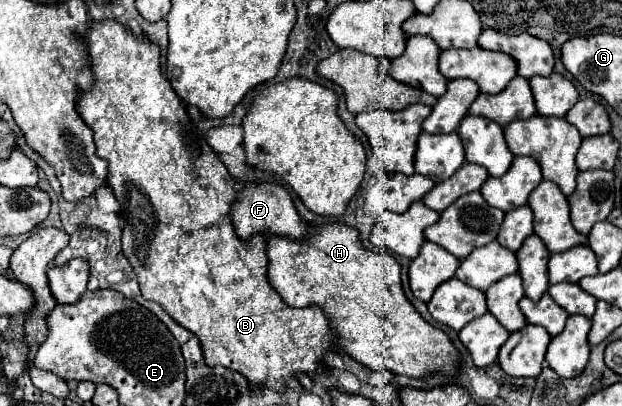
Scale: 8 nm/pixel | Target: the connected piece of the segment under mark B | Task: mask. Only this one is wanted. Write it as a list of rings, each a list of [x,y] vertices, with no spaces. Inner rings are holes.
[[[92,21],[88,31],[86,31],[86,47],[88,47],[88,69],[92,73],[92,89],[90,91],[76,91],[78,101],[78,113],[82,115],[84,123],[92,129],[94,133],[94,143],[96,143],[96,153],[98,157],[102,157],[108,163],[108,185],[112,187],[116,201],[120,203],[120,217],[124,219],[124,233],[122,233],[122,253],[124,257],[130,261],[130,265],[134,267],[134,273],[140,281],[140,289],[142,295],[146,299],[152,299],[156,303],[160,303],[172,319],[176,319],[182,327],[186,327],[188,331],[192,331],[202,345],[204,357],[206,357],[206,365],[214,367],[214,365],[224,365],[228,369],[234,369],[238,373],[242,373],[252,385],[270,385],[270,389],[282,389],[286,385],[288,379],[294,379],[296,373],[314,373],[316,365],[322,361],[322,351],[324,349],[332,349],[334,345],[334,333],[328,327],[328,319],[324,317],[324,313],[310,305],[310,307],[300,307],[294,309],[290,305],[284,303],[284,299],[270,287],[268,283],[268,255],[267,241],[265,236],[255,234],[250,239],[240,239],[234,233],[234,227],[230,223],[230,207],[236,199],[236,181],[234,177],[228,173],[228,169],[224,167],[224,163],[218,159],[218,155],[214,153],[214,149],[198,135],[196,125],[192,123],[192,119],[188,117],[188,113],[184,115],[184,105],[182,99],[174,93],[170,81],[164,77],[162,67],[160,67],[160,47],[158,43],[146,39],[146,37],[138,37],[134,33],[128,33],[126,25],[118,23],[118,21]]]

